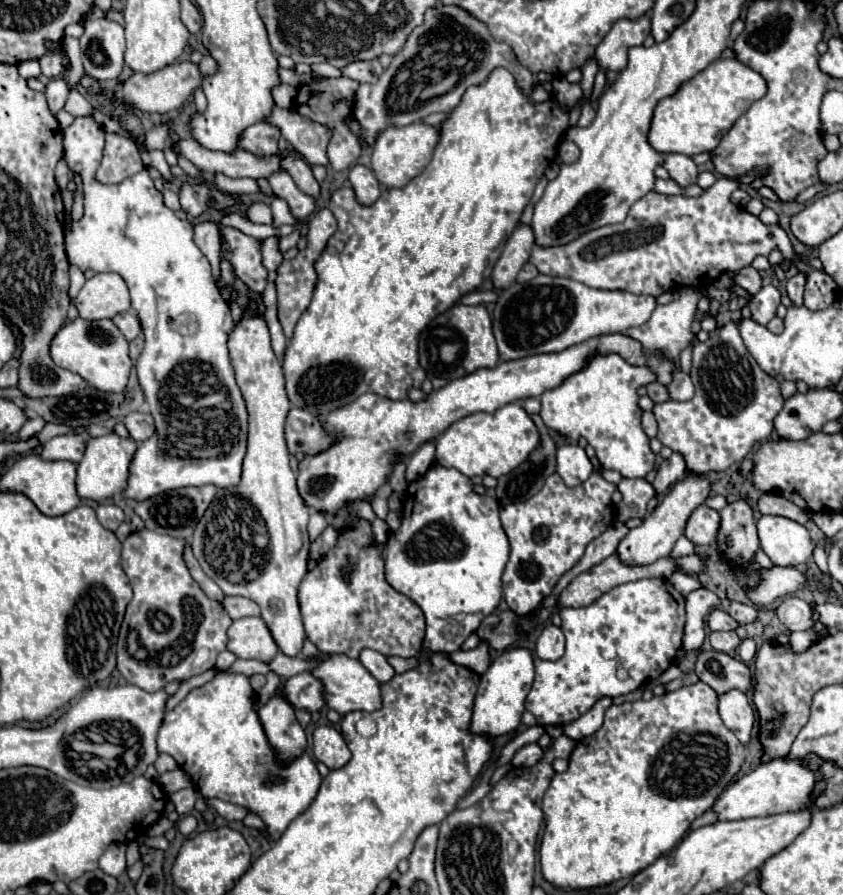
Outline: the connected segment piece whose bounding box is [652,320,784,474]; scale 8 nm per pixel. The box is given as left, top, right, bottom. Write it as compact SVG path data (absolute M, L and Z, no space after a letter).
M730 320L728 324L724 324L718 332L714 332L714 334L710 334L710 338L706 340L706 342L698 342L696 346L694 346L694 352L692 352L692 370L690 370L690 378L692 378L692 382L694 382L694 388L696 388L696 392L694 392L694 396L692 396L692 400L688 400L688 402L678 402L678 400L668 400L668 402L662 402L662 404L656 404L654 406L654 416L656 416L656 420L658 420L658 440L664 444L664 446L668 446L672 452L678 452L682 458L684 458L684 462L686 462L686 472L692 472L692 474L708 474L708 472L724 472L726 468L730 468L732 464L740 464L742 460L744 460L744 456L754 448L754 444L756 442L760 442L760 440L766 440L770 434L772 434L772 430L774 430L774 416L782 410L782 404L784 404L784 400L782 400L782 396L780 396L780 386L778 386L778 382L776 382L776 378L772 378L770 374L766 374L760 366L758 366L758 362L752 358L752 354L748 352L748 348L744 346L744 342L742 342L742 336L740 336L740 330L738 330L738 324L740 324L740 320Z

